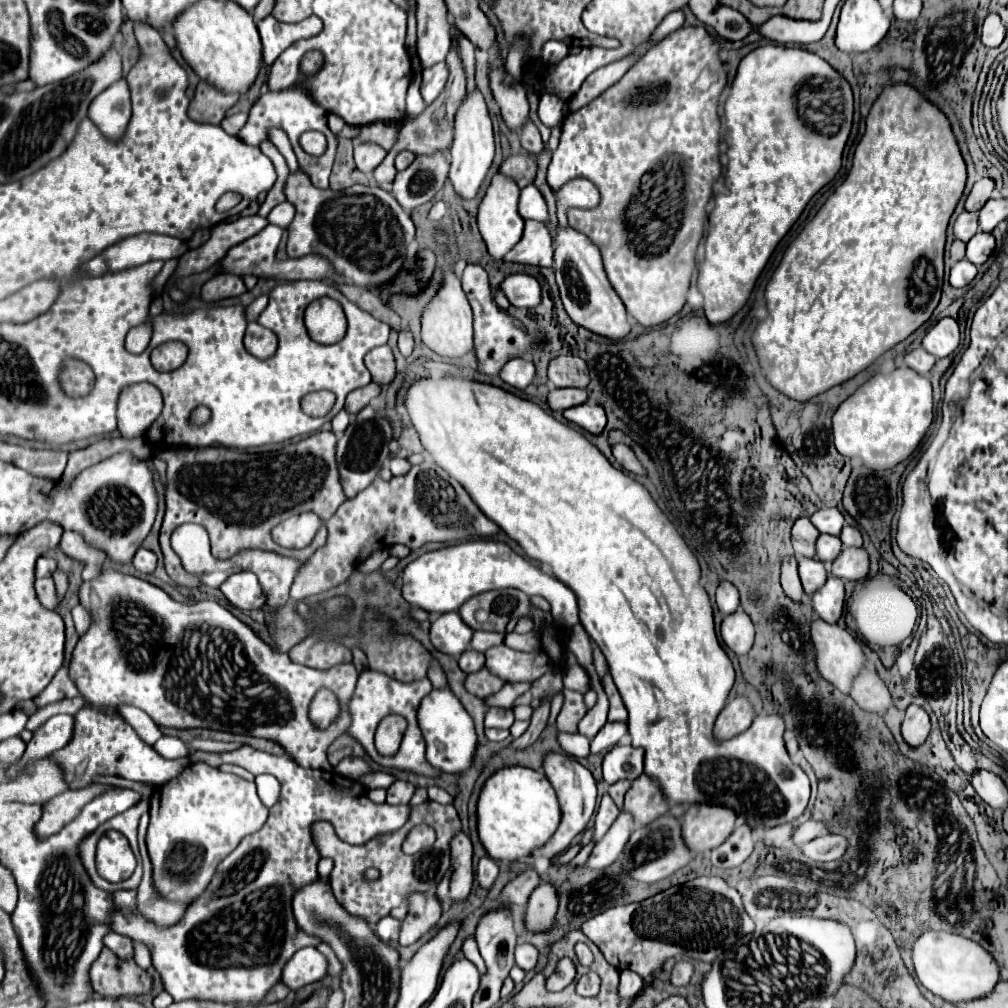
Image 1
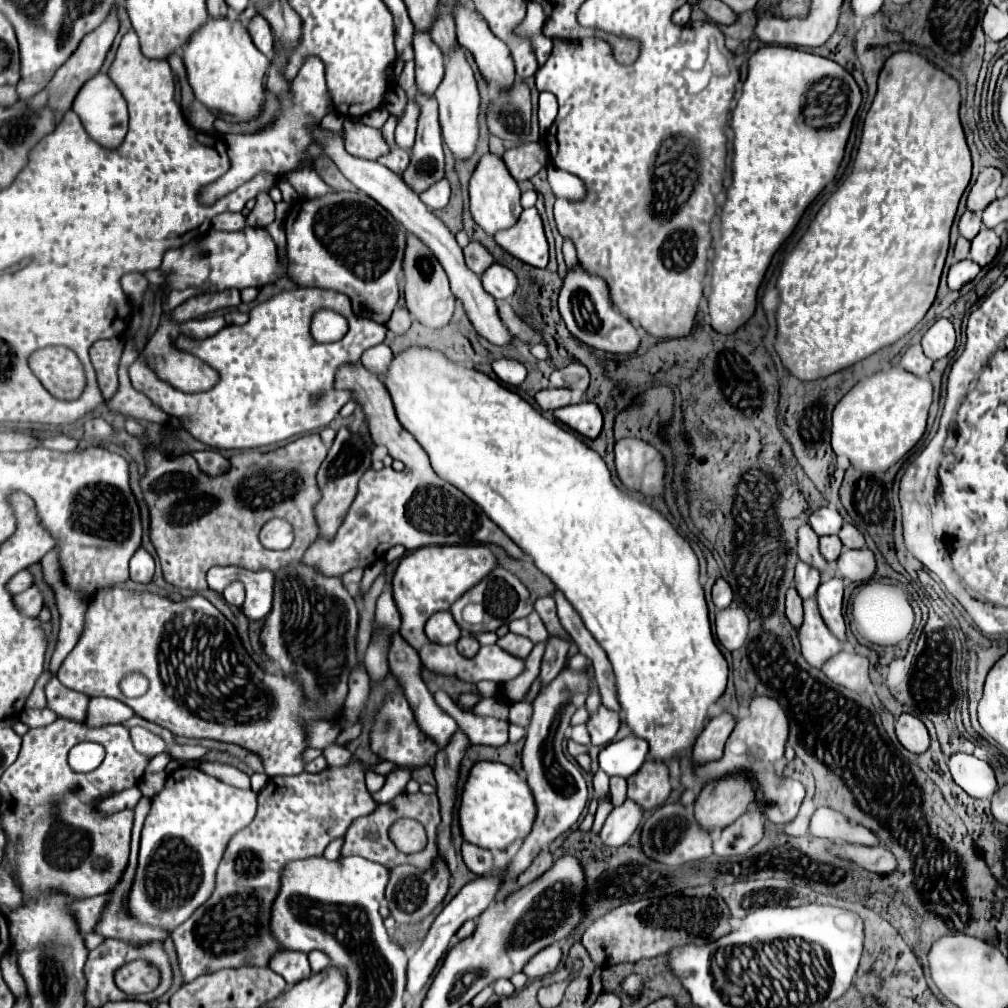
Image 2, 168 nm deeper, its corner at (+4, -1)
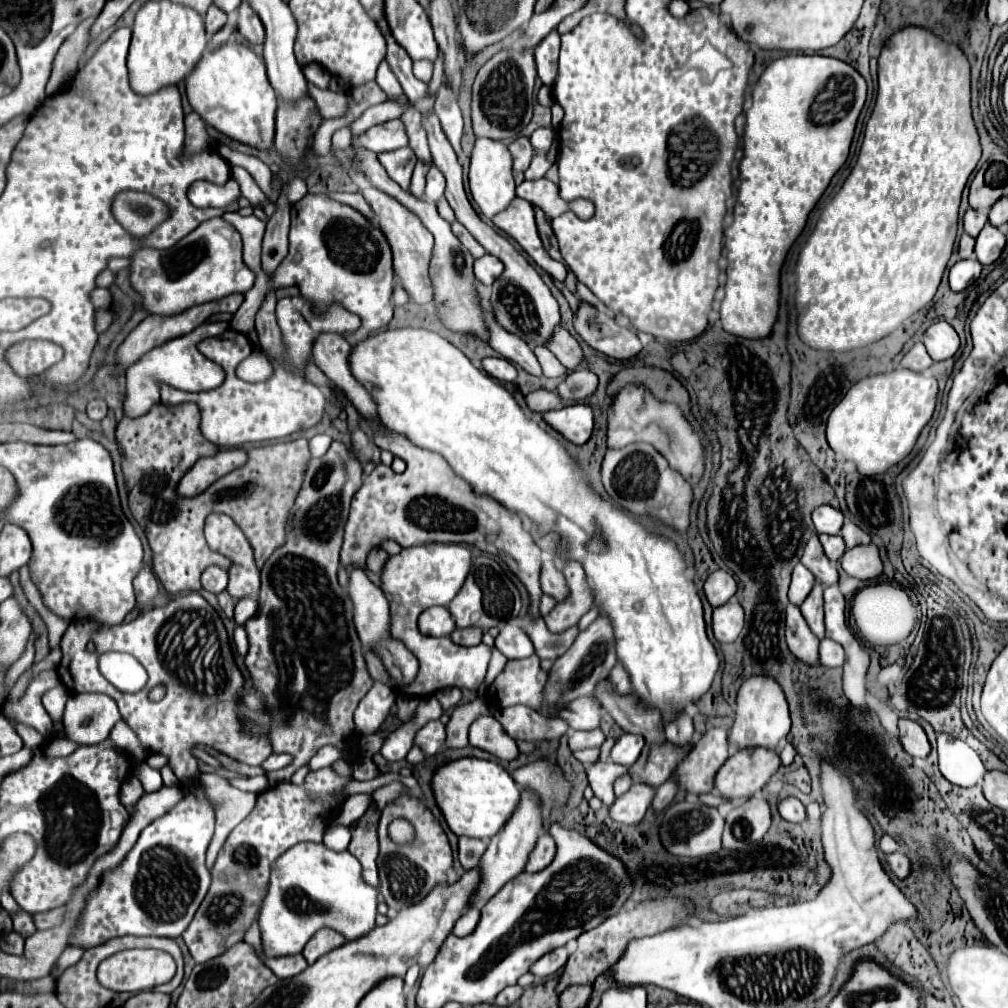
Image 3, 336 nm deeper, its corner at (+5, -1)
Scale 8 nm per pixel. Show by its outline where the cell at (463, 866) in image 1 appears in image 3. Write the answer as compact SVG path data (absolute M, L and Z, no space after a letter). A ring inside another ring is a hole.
M473 699L469 703L457 705L451 713L451 719L447 723L447 749L457 749L457 747L465 747L469 745L467 741L467 731L471 727L471 723L479 717L479 715L487 715L487 703L481 699Z

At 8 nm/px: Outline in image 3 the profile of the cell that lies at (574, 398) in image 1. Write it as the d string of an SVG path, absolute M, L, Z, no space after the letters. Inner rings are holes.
M533 391L533 393L525 395L525 403L527 403L527 407L531 411L545 413L545 411L551 411L551 409L559 407L561 405L561 399L553 391Z

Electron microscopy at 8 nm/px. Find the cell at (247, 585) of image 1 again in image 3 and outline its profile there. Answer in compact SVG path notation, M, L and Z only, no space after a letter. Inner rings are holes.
M221 513L209 515L205 523L205 539L213 551L231 559L231 567L227 569L227 591L231 597L255 597L259 591L259 569L255 565L251 545L235 521Z

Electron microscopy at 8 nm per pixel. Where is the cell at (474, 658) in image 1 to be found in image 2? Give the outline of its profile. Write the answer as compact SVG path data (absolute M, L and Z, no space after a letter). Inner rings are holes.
M464 635L464 637L460 637L460 641L458 641L456 645L458 645L458 651L460 651L460 655L464 655L464 657L468 657L468 659L472 659L472 657L478 653L478 649L480 649L478 641L476 641L474 637L470 637L470 635Z

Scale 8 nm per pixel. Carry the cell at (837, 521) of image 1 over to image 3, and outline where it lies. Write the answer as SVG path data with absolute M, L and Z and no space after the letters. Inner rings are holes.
M821 505L813 511L813 523L817 533L837 535L843 527L843 513L831 505Z

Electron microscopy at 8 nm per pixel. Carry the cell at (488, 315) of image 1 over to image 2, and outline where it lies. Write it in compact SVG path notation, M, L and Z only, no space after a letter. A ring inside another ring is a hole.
M470 241L468 247L464 249L464 257L466 257L466 265L470 271L474 271L476 275L482 275L494 261L492 255L486 251L484 245L480 245L478 241Z

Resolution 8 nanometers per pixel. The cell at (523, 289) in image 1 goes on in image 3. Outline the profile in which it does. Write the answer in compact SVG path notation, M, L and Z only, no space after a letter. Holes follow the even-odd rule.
M485 253L483 257L475 259L475 277L483 283L483 285L491 285L503 271L503 263L495 257Z

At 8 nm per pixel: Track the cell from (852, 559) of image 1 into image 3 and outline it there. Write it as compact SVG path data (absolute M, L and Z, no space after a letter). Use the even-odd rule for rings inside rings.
M859 545L853 549L847 549L845 555L841 557L841 567L845 569L847 575L857 577L857 579L875 579L883 573L883 563L879 557L877 545Z

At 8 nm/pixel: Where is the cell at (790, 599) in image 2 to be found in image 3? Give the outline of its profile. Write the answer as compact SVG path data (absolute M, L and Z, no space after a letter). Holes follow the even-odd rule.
M787 607L787 629L785 639L795 657L807 665L819 665L819 639L811 635L809 625L805 623L799 607Z

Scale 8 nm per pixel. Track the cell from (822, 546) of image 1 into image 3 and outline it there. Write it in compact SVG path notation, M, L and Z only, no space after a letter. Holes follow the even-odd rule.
M819 535L819 541L825 549L825 555L837 563L841 559L841 555L845 553L845 541L841 535Z

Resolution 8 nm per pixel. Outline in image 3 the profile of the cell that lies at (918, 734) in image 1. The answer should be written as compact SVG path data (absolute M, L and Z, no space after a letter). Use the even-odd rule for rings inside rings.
M899 719L899 731L901 731L901 745L911 757L925 759L929 755L931 745L919 723L911 719Z

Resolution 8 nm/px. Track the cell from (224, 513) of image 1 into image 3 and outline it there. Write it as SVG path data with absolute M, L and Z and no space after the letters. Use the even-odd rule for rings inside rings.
M157 403L143 417L123 415L115 429L115 443L123 457L121 469L127 485L129 509L143 527L153 551L153 571L171 595L199 591L199 577L209 565L221 569L231 565L221 553L211 551L203 537L203 525L209 513L229 515L253 545L257 567L263 567L271 553L285 541L285 521L301 489L305 465L311 459L309 441L303 437L289 443L251 449L247 465L223 475L201 495L185 499L175 493L175 485L183 473L187 473L199 458L213 456L219 451L202 436L199 423L200 412L195 403Z

